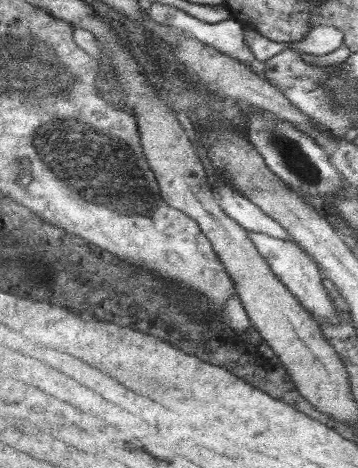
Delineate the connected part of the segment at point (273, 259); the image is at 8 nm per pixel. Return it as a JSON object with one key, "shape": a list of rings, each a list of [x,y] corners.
{"shape":[[[248,231],[248,235],[258,253],[266,260],[273,274],[286,286],[286,289],[292,293],[292,296],[298,299],[302,305],[315,320],[320,320],[328,324],[338,324],[336,308],[332,305],[330,297],[328,297],[325,287],[322,285],[324,275],[321,273],[320,267],[296,242],[293,240],[285,241],[277,237],[270,237],[265,233],[256,233]]]}

